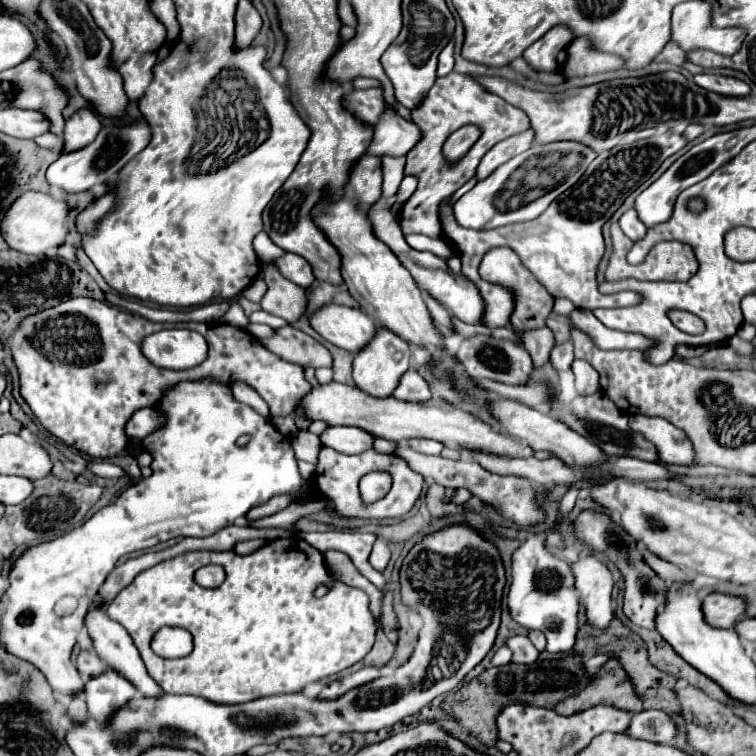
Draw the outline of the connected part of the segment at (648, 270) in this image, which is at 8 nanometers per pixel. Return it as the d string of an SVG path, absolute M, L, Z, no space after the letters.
M617 223L611 225L611 237L613 237L613 255L611 255L611 261L609 261L609 267L607 267L607 273L605 273L605 279L607 281L621 281L621 279L651 279L651 281L657 281L657 279L665 279L665 281L689 281L695 273L697 273L697 259L693 255L693 249L685 243L679 243L679 241L665 241L665 243L657 243L649 257L645 259L643 265L629 265L627 263L627 253L633 245L633 241L621 231L621 227Z

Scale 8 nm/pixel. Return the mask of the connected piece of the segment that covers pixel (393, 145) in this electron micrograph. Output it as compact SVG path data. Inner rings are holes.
M387 103L383 117L379 117L379 123L373 129L373 143L371 153L373 155L407 155L409 149L419 141L419 129L413 125L413 121L407 121L399 117Z

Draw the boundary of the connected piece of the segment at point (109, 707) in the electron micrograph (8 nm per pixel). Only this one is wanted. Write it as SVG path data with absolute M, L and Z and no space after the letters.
M107 669L105 673L91 677L85 683L83 693L87 699L89 715L95 721L107 721L107 717L111 717L115 709L123 707L129 699L139 695L135 685L113 669Z

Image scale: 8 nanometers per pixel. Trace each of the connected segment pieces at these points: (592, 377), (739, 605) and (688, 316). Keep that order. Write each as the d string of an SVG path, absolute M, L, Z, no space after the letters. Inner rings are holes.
M575 359L573 361L573 373L575 377L575 387L579 394L590 395L600 389L599 373L591 367L591 363Z
M711 593L709 597L703 599L705 619L713 627L731 629L731 627L735 627L739 623L739 619L745 619L745 611L747 611L745 597Z
M673 309L673 311L669 311L667 315L669 315L669 319L673 321L673 325L679 327L681 331L685 331L685 333L699 335L699 333L705 331L705 323L703 323L699 317L695 317L693 313L689 313L689 311Z

